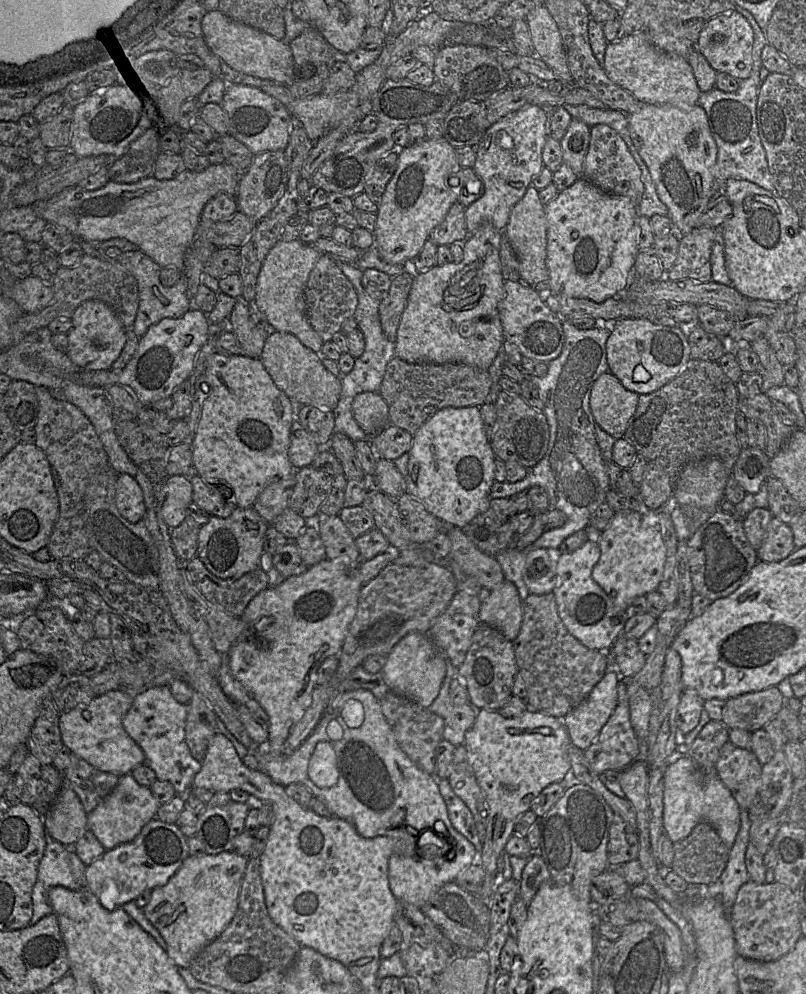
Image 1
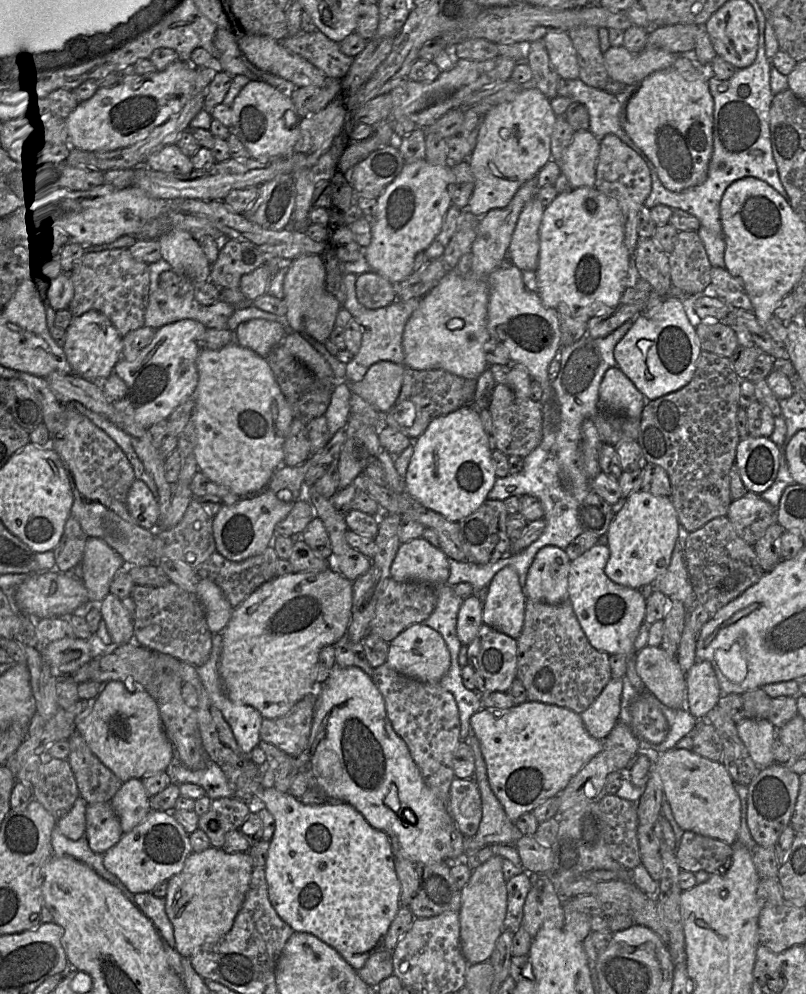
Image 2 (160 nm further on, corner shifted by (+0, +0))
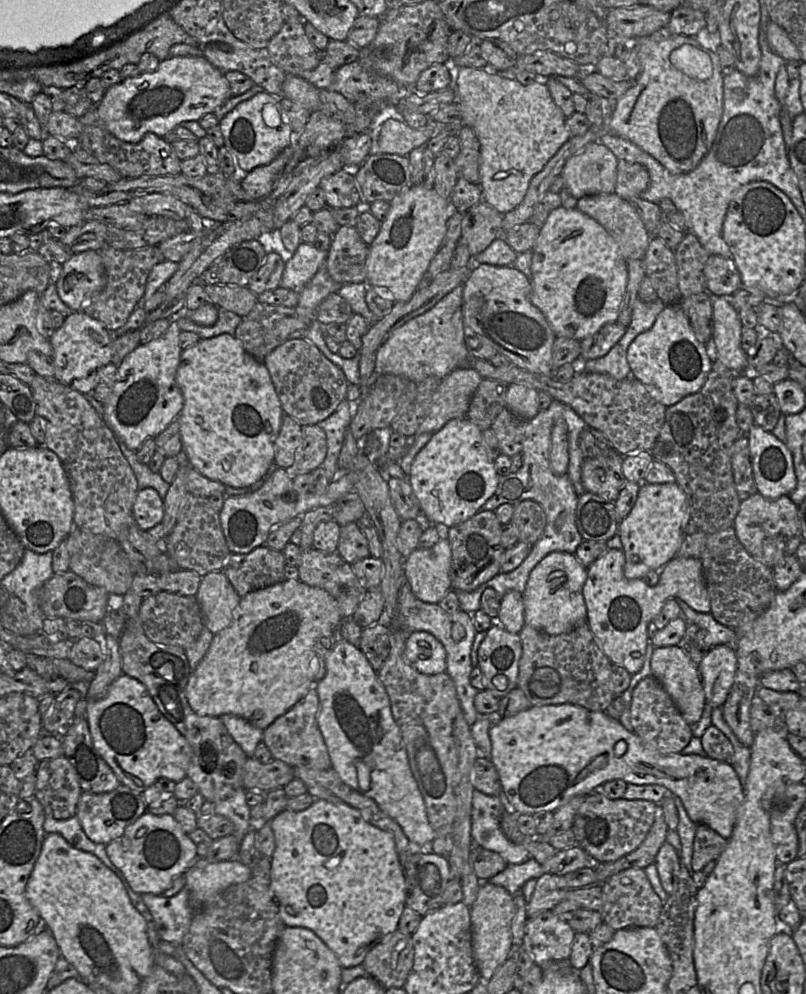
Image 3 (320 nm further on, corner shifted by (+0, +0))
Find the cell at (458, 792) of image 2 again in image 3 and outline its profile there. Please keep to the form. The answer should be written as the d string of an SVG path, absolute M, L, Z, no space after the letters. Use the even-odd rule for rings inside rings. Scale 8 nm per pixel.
M474 790L472 796L471 836L474 845L498 853L508 864L530 859L528 851L510 841L501 829L504 806L498 796Z

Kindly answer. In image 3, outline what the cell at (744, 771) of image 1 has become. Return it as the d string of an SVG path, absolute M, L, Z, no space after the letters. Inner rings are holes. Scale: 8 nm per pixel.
M737 670L733 685L722 705L723 718L738 740L750 748L755 733L750 729L750 706L759 686L760 674Z

